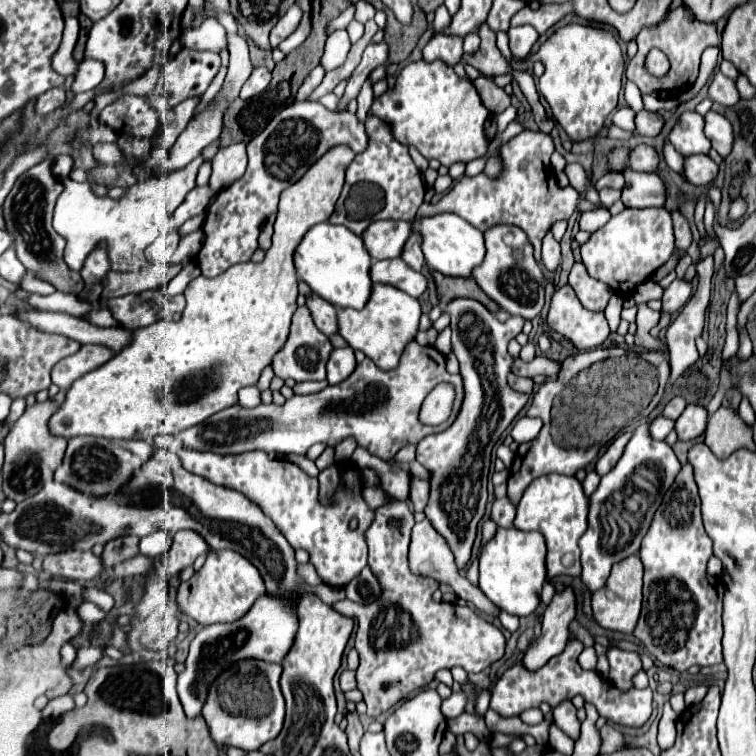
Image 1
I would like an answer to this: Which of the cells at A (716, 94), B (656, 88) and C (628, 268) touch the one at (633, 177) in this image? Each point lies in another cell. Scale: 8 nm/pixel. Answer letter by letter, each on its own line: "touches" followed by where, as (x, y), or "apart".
A: apart
B: apart
C: touches (644, 207)

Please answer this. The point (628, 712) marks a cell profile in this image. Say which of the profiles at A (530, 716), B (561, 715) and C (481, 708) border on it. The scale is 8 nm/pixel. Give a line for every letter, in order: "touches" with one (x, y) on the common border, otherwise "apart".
A: touches (528, 708)
B: touches (561, 702)
C: touches (489, 699)

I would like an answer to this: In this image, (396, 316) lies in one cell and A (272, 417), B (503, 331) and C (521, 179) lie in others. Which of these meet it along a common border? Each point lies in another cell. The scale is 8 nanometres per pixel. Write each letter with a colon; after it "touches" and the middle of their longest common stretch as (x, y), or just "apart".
A: touches (397, 360)
B: apart
C: apart

